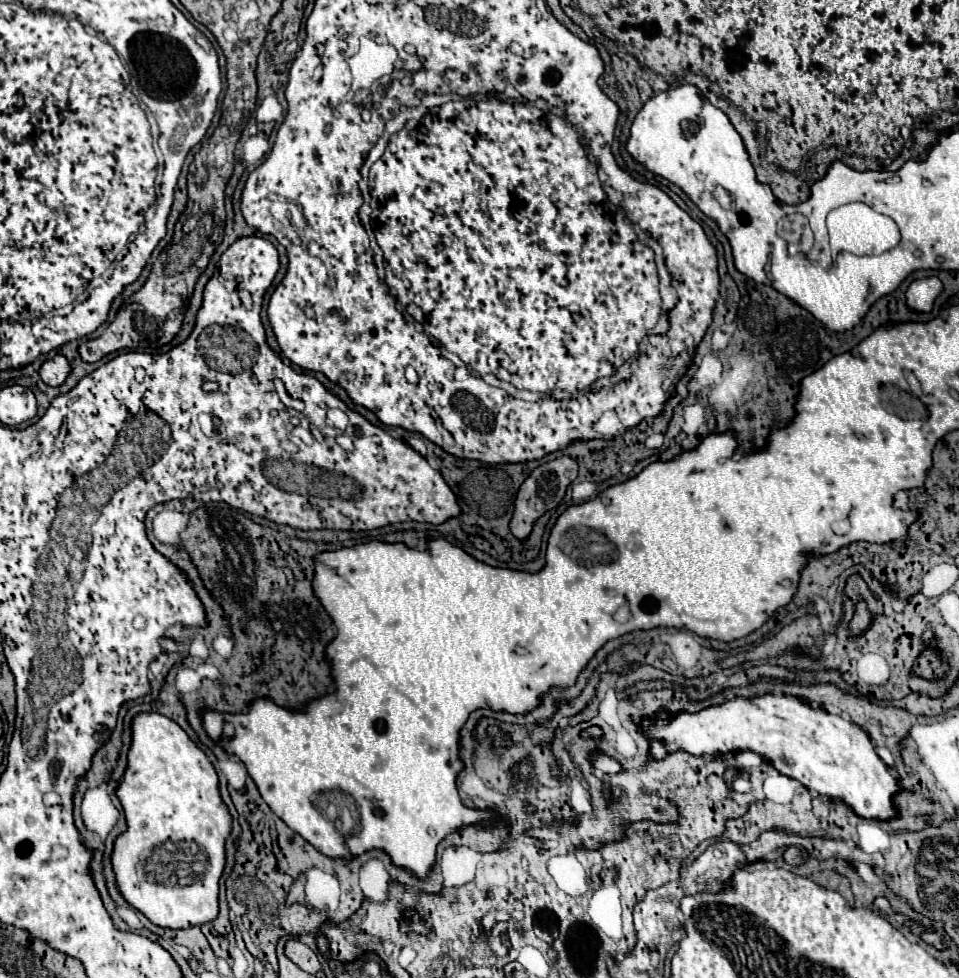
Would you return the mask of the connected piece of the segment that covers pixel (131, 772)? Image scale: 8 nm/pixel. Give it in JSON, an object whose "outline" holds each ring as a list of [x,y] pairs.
{"outline":[[[160,713],[134,715],[128,765],[116,787],[116,797],[126,815],[126,831],[116,837],[110,861],[122,897],[154,925],[168,929],[188,929],[216,919],[218,879],[224,869],[224,841],[230,835],[232,819],[220,799],[218,777],[204,751],[172,719]]]}

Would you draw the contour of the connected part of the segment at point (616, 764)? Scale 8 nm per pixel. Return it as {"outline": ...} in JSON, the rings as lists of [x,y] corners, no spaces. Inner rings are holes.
{"outline":[[[596,749],[590,751],[590,763],[592,763],[592,769],[596,769],[600,773],[618,773],[618,771],[622,771],[620,761],[612,761],[612,757],[604,757],[604,753],[596,753]]]}

